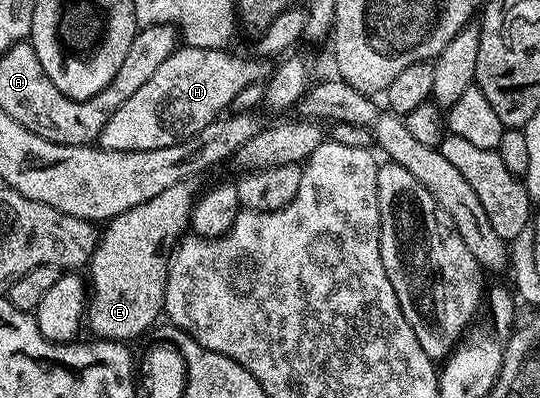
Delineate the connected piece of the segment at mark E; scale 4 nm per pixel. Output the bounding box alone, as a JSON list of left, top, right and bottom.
[85,182,193,341]

